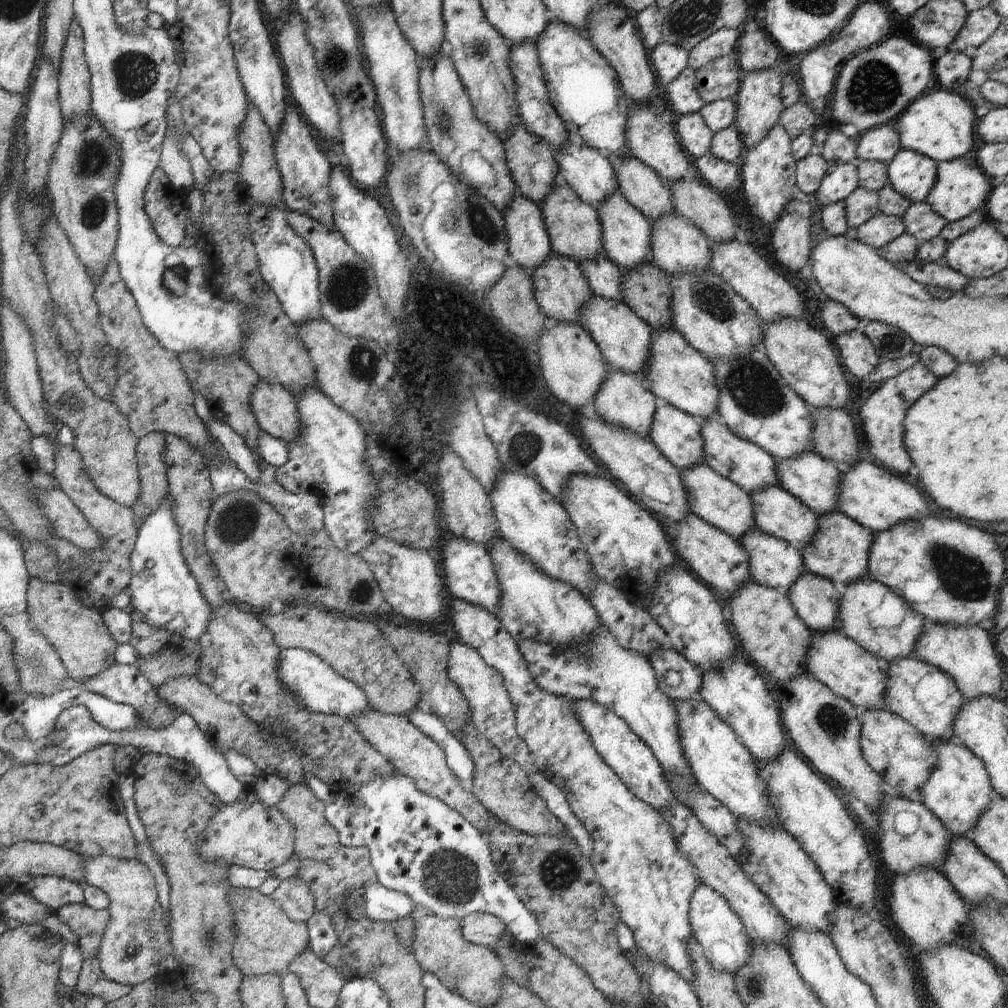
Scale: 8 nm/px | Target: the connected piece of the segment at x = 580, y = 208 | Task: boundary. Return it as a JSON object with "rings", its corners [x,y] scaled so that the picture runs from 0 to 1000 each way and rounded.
{"rings":[[[556,176],[550,180],[544,192],[533,202],[550,251],[569,257],[573,262],[599,251],[596,239],[596,222],[592,208],[575,198],[575,195]]]}

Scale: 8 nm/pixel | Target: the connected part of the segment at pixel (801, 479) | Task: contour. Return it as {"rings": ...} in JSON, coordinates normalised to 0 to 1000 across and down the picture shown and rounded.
{"rings":[[[808,446],[790,450],[782,456],[771,457],[770,465],[772,466],[775,484],[792,494],[811,512],[831,507],[829,500],[831,500],[831,490],[833,490],[833,472],[835,472],[835,469],[827,460],[810,451]]]}

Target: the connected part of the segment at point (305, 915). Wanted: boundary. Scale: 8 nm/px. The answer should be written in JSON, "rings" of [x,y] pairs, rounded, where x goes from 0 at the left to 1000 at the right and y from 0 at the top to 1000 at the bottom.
{"rings":[[[294,870],[279,873],[278,879],[269,890],[283,908],[295,916],[305,916],[313,906],[313,891],[308,880]]]}

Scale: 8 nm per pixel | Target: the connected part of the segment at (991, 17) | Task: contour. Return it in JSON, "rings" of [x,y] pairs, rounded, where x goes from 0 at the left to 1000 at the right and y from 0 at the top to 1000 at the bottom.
{"rings":[[[982,5],[962,12],[944,47],[952,52],[957,52],[962,47],[970,49],[990,30],[994,20],[995,17],[992,17]]]}

